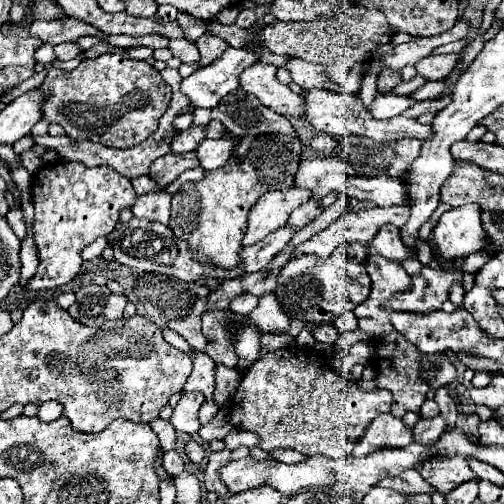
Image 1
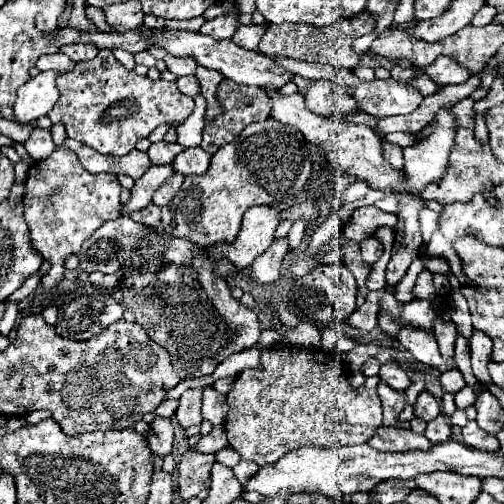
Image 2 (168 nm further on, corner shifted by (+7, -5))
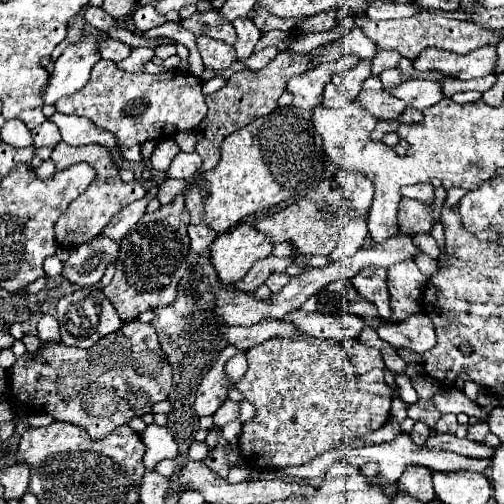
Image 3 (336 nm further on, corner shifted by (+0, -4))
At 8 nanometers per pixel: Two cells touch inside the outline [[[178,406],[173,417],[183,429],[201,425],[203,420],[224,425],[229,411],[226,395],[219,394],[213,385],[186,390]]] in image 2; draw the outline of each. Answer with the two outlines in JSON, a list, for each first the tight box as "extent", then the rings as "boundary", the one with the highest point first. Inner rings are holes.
[{"extent":[202,386,229,425],"boundary":[[[212,386],[202,388],[202,408],[203,420],[211,422],[213,425],[224,425],[229,411],[226,395],[219,394]]]},{"extent":[174,388,203,429],"boundary":[[[202,388],[188,389],[179,400],[179,408],[174,413],[180,426],[183,429],[191,426],[201,425],[203,421],[202,408]]]}]

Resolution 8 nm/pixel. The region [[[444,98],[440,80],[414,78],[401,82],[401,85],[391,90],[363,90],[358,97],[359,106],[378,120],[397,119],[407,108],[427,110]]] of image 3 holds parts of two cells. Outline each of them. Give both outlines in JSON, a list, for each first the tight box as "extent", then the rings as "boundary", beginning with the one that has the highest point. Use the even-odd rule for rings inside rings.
[{"extent":[389,78,445,111],"boundary":[[[411,78],[389,90],[389,93],[399,97],[408,105],[408,108],[419,109],[420,111],[429,109],[445,98],[440,80],[426,81]]]},{"extent":[359,89,408,120],"boundary":[[[387,89],[363,90],[360,93],[359,106],[371,113],[378,120],[393,120],[408,108],[399,97],[392,96]]]}]

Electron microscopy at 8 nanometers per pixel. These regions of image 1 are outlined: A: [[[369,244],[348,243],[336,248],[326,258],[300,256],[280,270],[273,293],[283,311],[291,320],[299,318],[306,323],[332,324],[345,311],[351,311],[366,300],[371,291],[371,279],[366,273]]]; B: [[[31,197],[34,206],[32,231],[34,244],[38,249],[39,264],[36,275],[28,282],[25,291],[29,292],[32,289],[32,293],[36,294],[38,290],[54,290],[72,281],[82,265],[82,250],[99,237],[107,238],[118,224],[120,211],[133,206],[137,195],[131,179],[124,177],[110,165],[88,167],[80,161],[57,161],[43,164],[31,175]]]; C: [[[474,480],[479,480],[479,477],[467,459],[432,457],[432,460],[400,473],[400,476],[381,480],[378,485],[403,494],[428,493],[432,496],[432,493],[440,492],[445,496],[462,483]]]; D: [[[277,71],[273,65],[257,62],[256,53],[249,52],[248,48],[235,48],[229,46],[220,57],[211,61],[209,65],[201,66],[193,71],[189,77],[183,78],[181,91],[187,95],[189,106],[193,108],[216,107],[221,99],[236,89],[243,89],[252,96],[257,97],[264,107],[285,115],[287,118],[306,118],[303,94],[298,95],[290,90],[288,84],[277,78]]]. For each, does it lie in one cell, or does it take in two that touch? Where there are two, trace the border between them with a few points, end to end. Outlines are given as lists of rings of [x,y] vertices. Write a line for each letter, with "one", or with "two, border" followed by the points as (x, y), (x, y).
A: one
B: one
C: two, border (416, 468), (426, 480), (437, 491)
D: two, border (257, 62), (250, 64), (239, 75), (239, 87)

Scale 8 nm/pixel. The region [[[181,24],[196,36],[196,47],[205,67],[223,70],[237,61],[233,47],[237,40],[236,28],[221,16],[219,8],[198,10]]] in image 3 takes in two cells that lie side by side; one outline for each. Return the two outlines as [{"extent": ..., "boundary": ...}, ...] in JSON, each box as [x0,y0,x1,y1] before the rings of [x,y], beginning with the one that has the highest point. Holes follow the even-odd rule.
[{"extent":[181,8,237,46],"boundary":[[[219,8],[208,11],[196,11],[188,19],[181,21],[182,26],[195,36],[207,36],[221,39],[227,45],[234,46],[237,40],[236,28],[221,16]]]},{"extent":[196,36,237,69],"boundary":[[[196,36],[196,47],[200,51],[204,66],[209,69],[228,69],[232,63],[237,61],[237,54],[234,47],[227,45],[221,39]]]}]

